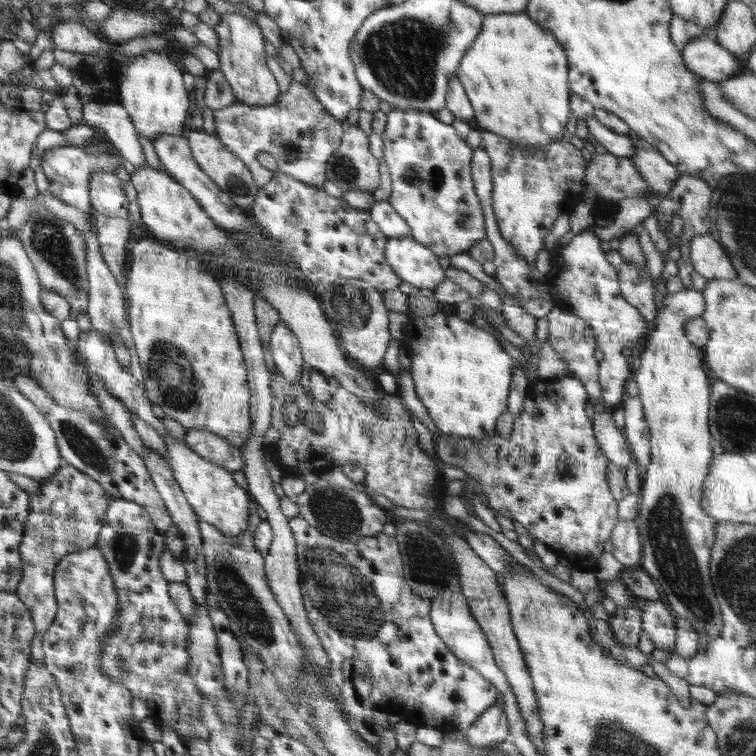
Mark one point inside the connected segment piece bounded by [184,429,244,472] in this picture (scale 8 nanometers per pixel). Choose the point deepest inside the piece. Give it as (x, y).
(207, 444)

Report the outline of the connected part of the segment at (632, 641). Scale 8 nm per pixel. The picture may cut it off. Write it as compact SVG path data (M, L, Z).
M626 605L626 607L616 610L609 621L614 639L618 643L629 649L637 647L640 632L643 629L641 625L641 607Z

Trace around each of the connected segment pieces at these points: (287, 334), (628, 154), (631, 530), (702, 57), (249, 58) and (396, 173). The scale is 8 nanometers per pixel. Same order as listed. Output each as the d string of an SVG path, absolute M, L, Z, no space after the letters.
M278 322L270 337L271 354L278 372L294 383L296 379L302 378L303 356L301 354L300 341L290 330L288 323Z
M593 116L583 117L583 120L586 122L588 132L607 149L608 153L624 158L631 158L634 155L636 146L634 146L630 135L621 135L614 132L601 122L598 122Z
M617 519L610 535L614 549L612 556L623 564L624 568L639 567L642 558L642 546L637 529L637 521Z
M711 35L691 38L681 57L689 71L708 81L732 78L738 74L742 64Z
M225 13L213 29L218 36L219 70L234 90L237 101L250 106L274 104L281 92L276 78L266 66L268 53L265 51L263 34L257 23L237 13Z
M386 107L387 123L381 134L384 142L383 158L392 177L392 195L387 202L411 229L411 238L430 249L437 256L468 252L476 242L487 238L484 212L476 197L471 178L473 151L452 125L440 122L436 112L402 110Z

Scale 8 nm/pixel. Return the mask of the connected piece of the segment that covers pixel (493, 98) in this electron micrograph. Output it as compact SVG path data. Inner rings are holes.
M525 11L484 15L480 33L464 53L458 69L458 80L470 99L478 129L486 129L506 137L518 147L546 146L566 136L566 123L570 110L568 87L568 59L564 47L550 29L540 25Z

